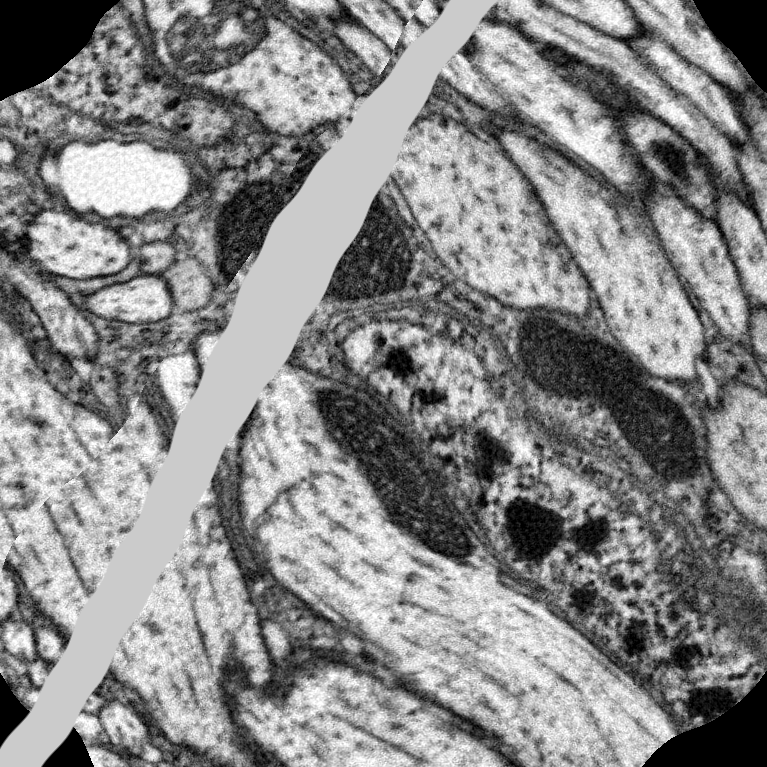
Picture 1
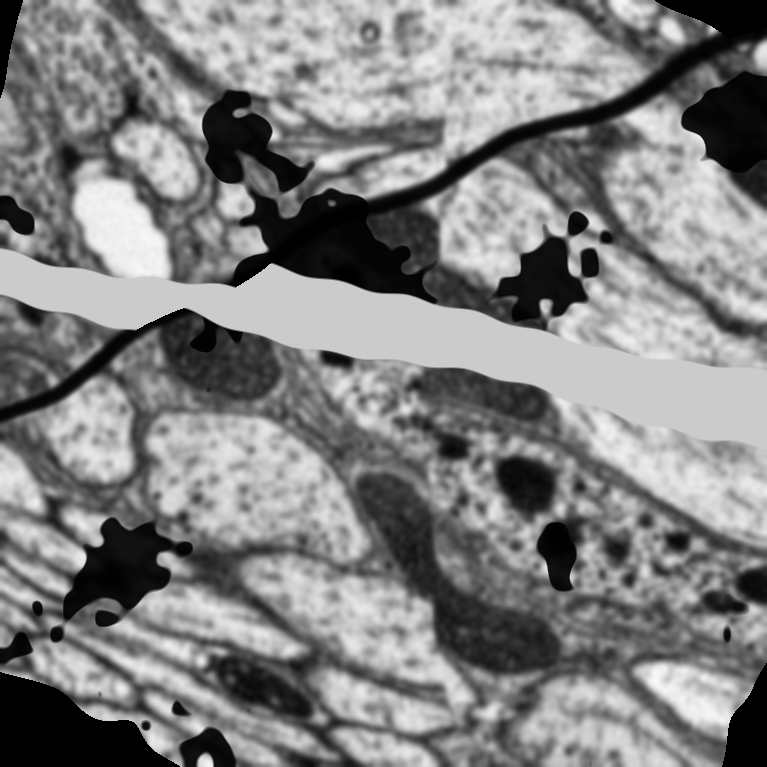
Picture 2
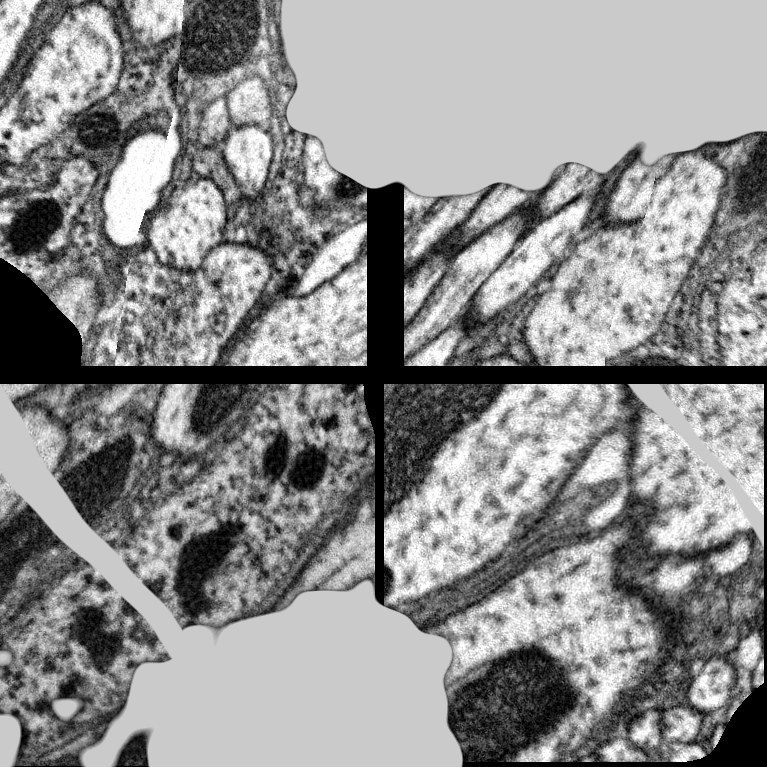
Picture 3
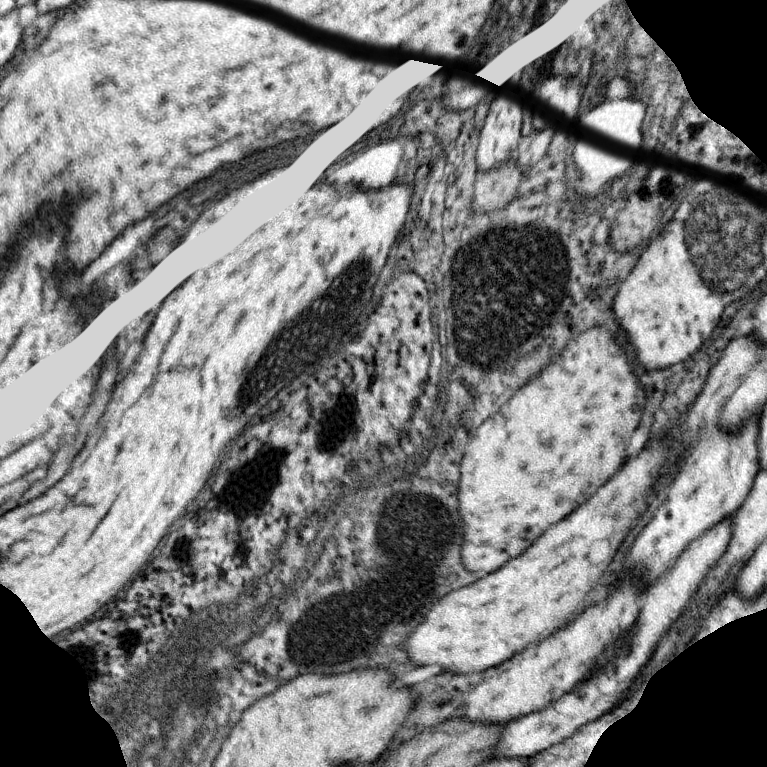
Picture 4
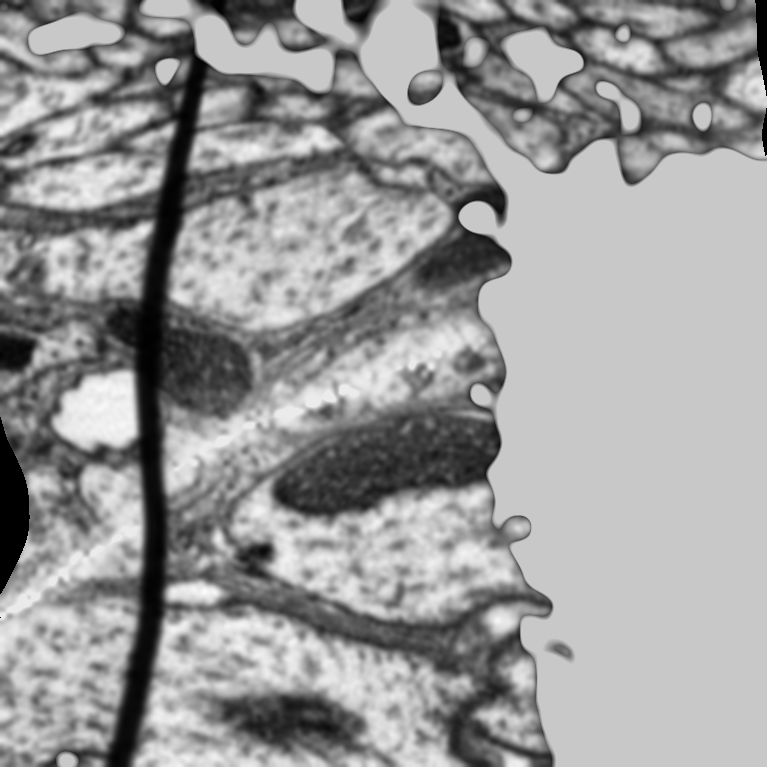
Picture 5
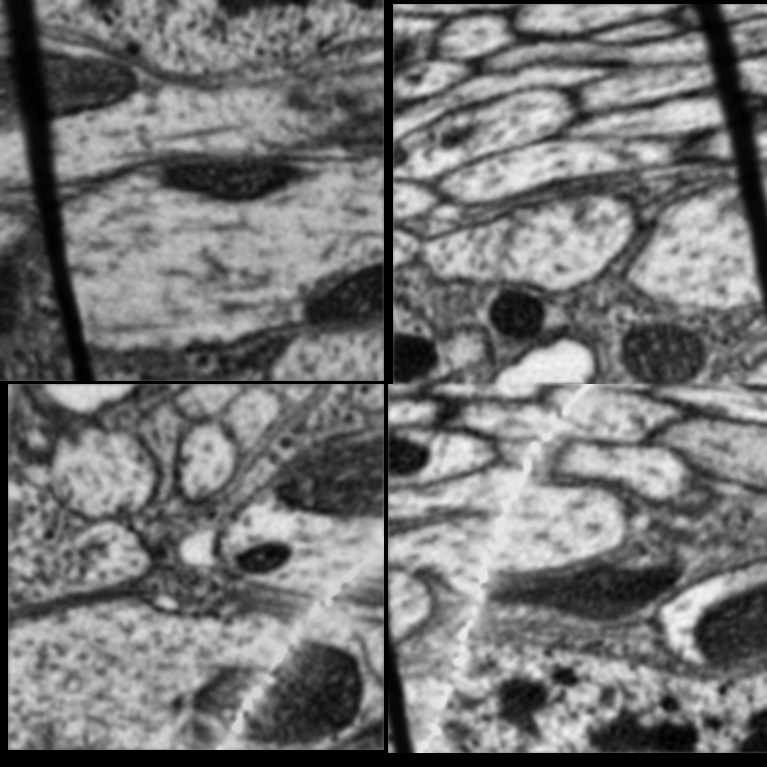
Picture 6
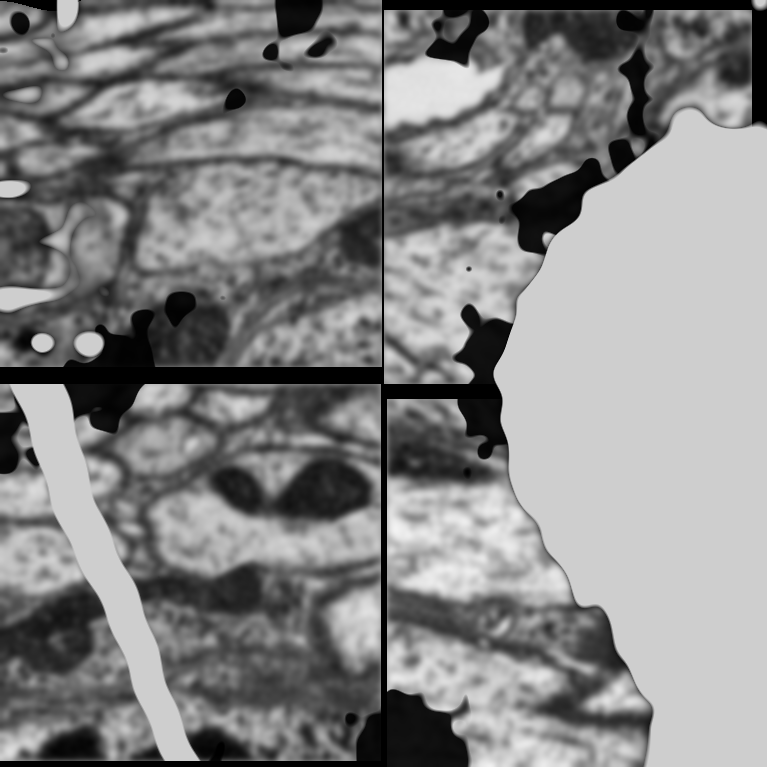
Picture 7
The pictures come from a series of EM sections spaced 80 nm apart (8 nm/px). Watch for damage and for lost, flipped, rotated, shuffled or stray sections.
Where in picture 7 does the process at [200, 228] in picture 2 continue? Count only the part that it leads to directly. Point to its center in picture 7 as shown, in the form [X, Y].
[530, 100]

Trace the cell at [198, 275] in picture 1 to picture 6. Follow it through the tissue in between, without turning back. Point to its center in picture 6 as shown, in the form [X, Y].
[253, 414]

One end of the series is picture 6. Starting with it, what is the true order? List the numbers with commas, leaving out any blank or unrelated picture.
6, 3, 5, 2, 1, 4, 7

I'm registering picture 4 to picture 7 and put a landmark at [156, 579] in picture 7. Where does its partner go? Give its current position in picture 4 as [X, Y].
[379, 641]

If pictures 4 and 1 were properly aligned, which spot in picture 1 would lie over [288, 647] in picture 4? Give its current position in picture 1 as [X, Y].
[678, 474]

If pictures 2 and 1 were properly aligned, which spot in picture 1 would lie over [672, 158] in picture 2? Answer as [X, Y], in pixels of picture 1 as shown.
[293, 725]

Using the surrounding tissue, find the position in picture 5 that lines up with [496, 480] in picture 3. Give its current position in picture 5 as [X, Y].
[414, 561]

